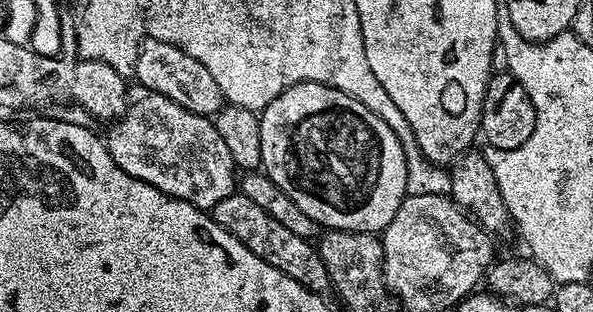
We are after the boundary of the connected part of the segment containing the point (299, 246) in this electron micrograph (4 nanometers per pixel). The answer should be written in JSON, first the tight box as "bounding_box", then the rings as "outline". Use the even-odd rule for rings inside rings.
{"bounding_box":[209,190,332,294],"outline":[[[236,190],[229,198],[221,198],[217,206],[209,209],[209,214],[217,222],[217,226],[229,230],[229,234],[233,234],[237,242],[241,242],[241,246],[249,246],[249,250],[253,250],[257,258],[269,262],[269,266],[277,266],[281,274],[289,274],[289,278],[313,292],[327,294],[332,291],[329,270],[325,270],[325,262],[321,262],[318,247],[312,241],[291,233],[286,226],[281,226],[277,218],[265,214],[261,206],[256,206],[251,199],[245,198],[242,192]]]}

